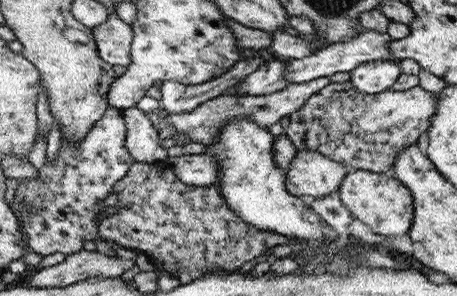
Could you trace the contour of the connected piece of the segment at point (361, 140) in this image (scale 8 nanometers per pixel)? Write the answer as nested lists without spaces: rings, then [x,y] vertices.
[[[326,81],[326,86],[316,92],[303,108],[293,112],[286,128],[286,137],[298,150],[315,150],[343,164],[348,172],[358,169],[370,172],[385,172],[394,166],[396,155],[408,145],[418,143],[421,136],[428,134],[432,126],[432,115],[438,108],[438,94],[424,91],[420,86],[406,91],[385,91],[376,95],[360,93],[347,81],[343,84]]]

